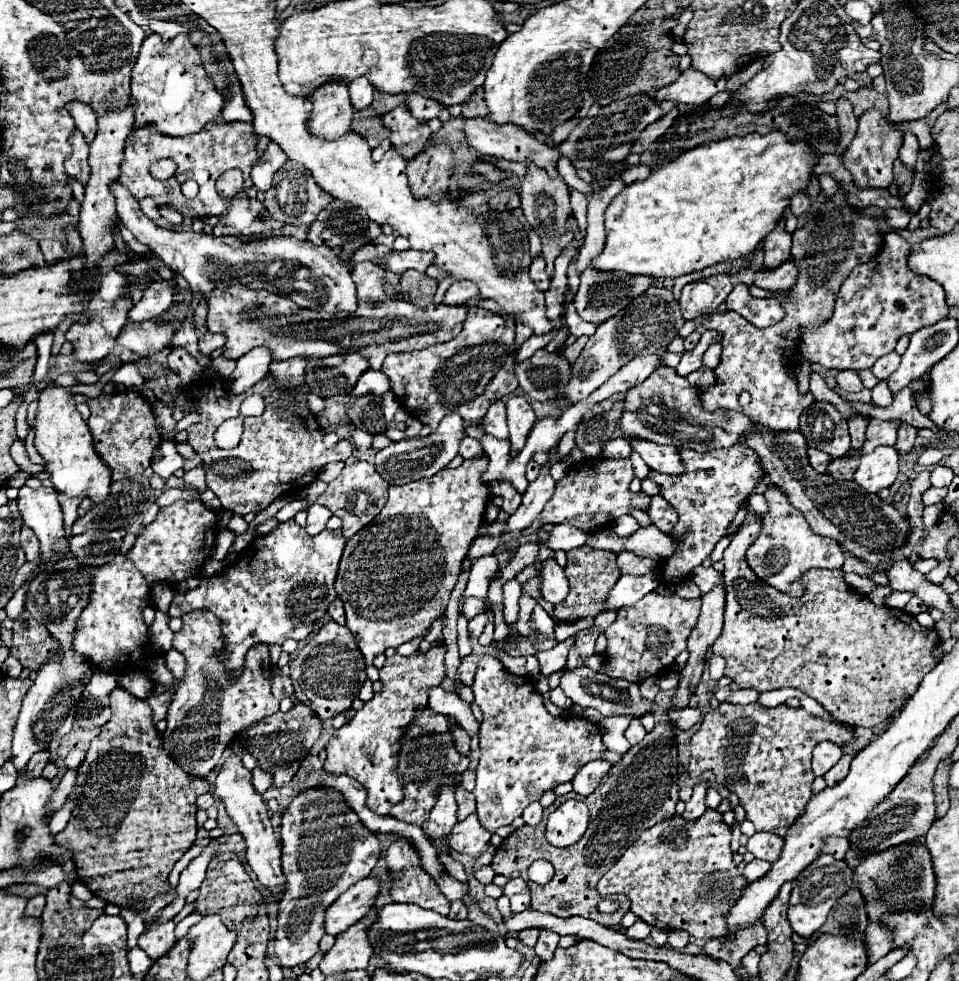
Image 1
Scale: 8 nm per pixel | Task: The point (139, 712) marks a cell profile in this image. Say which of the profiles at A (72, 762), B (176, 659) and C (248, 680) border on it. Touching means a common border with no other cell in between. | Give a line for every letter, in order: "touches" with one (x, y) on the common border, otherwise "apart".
A: touches (80, 762)
B: apart
C: touches (177, 763)

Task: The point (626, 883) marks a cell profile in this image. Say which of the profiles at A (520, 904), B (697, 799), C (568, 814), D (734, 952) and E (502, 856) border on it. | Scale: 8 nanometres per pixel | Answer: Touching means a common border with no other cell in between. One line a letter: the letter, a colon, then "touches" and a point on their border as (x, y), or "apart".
A: apart
B: touches (694, 818)
C: apart
D: touches (717, 937)
E: touches (627, 848)

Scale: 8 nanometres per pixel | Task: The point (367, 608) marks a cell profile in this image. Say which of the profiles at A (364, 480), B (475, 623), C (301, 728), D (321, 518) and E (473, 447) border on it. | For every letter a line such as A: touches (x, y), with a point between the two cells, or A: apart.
A: touches (374, 516)
B: apart
C: apart
D: apart
E: touches (473, 457)

